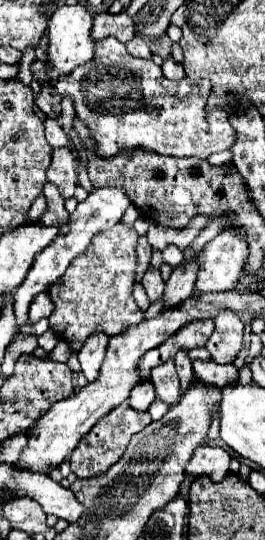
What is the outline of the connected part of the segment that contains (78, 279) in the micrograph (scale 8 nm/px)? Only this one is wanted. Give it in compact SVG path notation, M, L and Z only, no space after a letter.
M124 223L96 233L88 249L80 257L76 257L76 261L72 261L64 277L48 287L48 293L56 305L54 313L48 319L52 329L62 339L86 341L98 331L112 337L124 333L124 329L144 319L144 313L138 309L132 297L136 271L136 239L136 231Z

